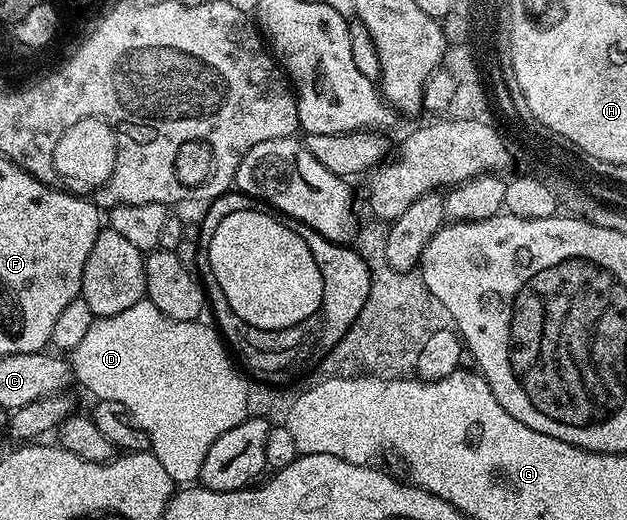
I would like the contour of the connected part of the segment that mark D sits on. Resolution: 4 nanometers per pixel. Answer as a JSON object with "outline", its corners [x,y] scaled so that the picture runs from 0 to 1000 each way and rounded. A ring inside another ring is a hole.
{"outline":[[[230,571],[225,579],[219,579],[219,587],[212,587],[212,594],[199,594],[199,602],[153,612],[152,619],[142,625],[142,640],[136,640],[131,656],[110,677],[110,696],[118,735],[121,738],[128,737],[132,744],[140,744],[152,758],[150,765],[153,769],[187,771],[193,779],[199,779],[199,787],[206,787],[215,815],[225,825],[231,825],[231,833],[238,840],[241,873],[250,879],[250,887],[257,887],[257,894],[263,894],[263,910],[270,910],[270,917],[278,929],[282,933],[305,933],[316,923],[321,894],[327,887],[327,871],[333,871],[340,848],[346,848],[346,840],[352,840],[352,833],[365,833],[365,825],[372,825],[372,817],[384,817],[384,810],[396,804],[397,798],[394,792],[397,737],[381,723],[380,710],[368,700],[368,690],[362,681],[365,681],[365,669],[341,627],[332,625],[329,629],[324,617],[297,621],[295,617],[271,613],[263,602],[257,602],[257,594],[250,594],[250,587],[244,587],[239,575]],[[284,660],[287,660],[285,677],[281,679],[279,692],[273,698],[273,673]]]}

